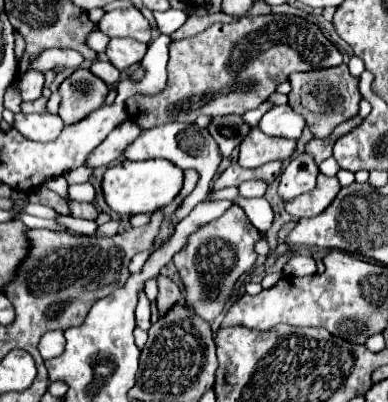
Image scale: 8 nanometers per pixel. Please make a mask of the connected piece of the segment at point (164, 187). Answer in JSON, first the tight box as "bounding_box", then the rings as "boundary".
{"bounding_box":[102,159,182,215],"boundary":[[[148,159],[148,161],[122,161],[114,167],[108,167],[102,181],[102,191],[108,207],[120,215],[138,215],[154,213],[174,201],[182,189],[182,169],[166,159]]]}

